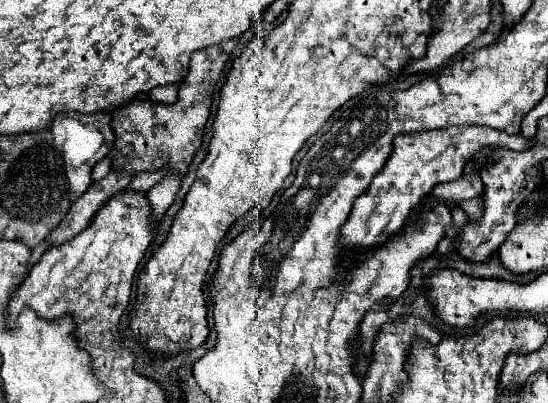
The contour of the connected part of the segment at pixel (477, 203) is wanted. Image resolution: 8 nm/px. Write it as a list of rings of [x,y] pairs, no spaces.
[[[475,197],[475,199],[471,199],[471,201],[465,201],[465,203],[463,203],[463,209],[467,211],[467,215],[469,215],[473,221],[477,221],[477,219],[481,217],[481,211],[483,211],[481,197]]]

